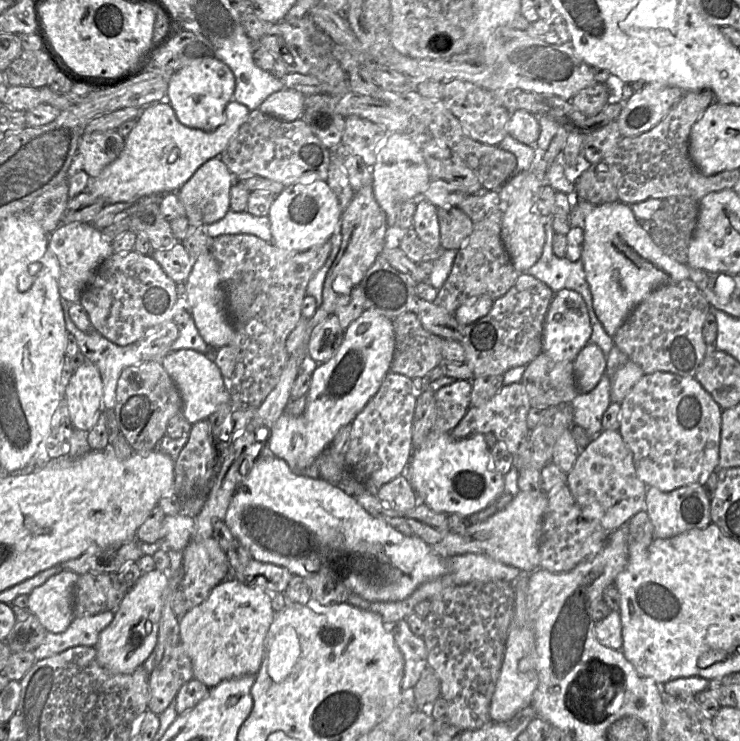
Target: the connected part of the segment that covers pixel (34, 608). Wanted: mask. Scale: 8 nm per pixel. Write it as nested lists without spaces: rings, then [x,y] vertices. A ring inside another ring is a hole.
[[[70,570],[49,577],[28,594],[26,609],[33,613],[47,632],[62,632],[74,617],[73,592],[79,575]]]

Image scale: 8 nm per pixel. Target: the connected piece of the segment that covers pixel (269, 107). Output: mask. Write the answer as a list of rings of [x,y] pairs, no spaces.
[[[284,89],[268,96],[259,110],[279,120],[291,122],[303,117],[305,99],[306,95],[298,91]]]

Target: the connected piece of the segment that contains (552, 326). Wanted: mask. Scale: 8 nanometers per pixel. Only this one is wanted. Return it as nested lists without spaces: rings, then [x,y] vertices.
[[[561,289],[554,293],[545,315],[542,333],[542,351],[555,362],[573,362],[589,343],[592,327],[586,304],[579,293]]]

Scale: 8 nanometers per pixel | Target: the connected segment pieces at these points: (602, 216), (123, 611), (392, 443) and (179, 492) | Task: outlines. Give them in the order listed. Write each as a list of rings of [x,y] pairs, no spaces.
[[[588,201],[578,202],[584,214],[583,248],[581,261],[586,281],[593,299],[593,308],[604,330],[611,337],[615,335],[632,310],[655,288],[690,279],[689,267],[666,255],[650,237],[641,222],[636,219],[630,205],[621,201],[594,205]]]
[[[154,569],[143,573],[132,585],[115,609],[112,620],[98,634],[95,645],[97,661],[105,670],[114,673],[130,673],[143,665],[154,651],[162,616],[162,594],[169,578],[164,571]]]
[[[389,371],[376,394],[351,423],[346,467],[368,491],[376,492],[405,470],[413,451],[413,417],[417,396],[411,378]]]
[[[206,420],[192,424],[188,441],[175,459],[175,494],[183,501],[184,511],[180,514],[195,517],[202,509],[214,479],[216,450],[209,436]]]

